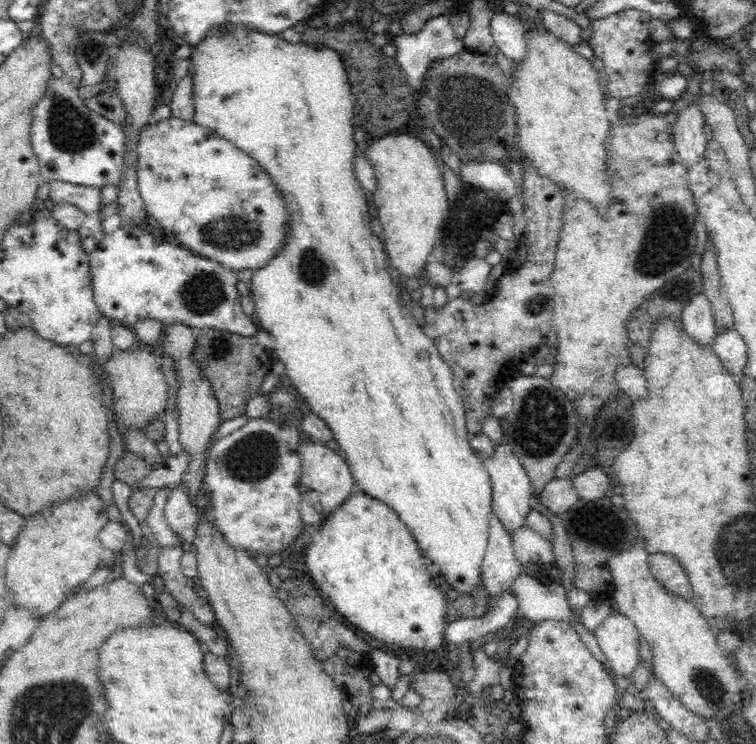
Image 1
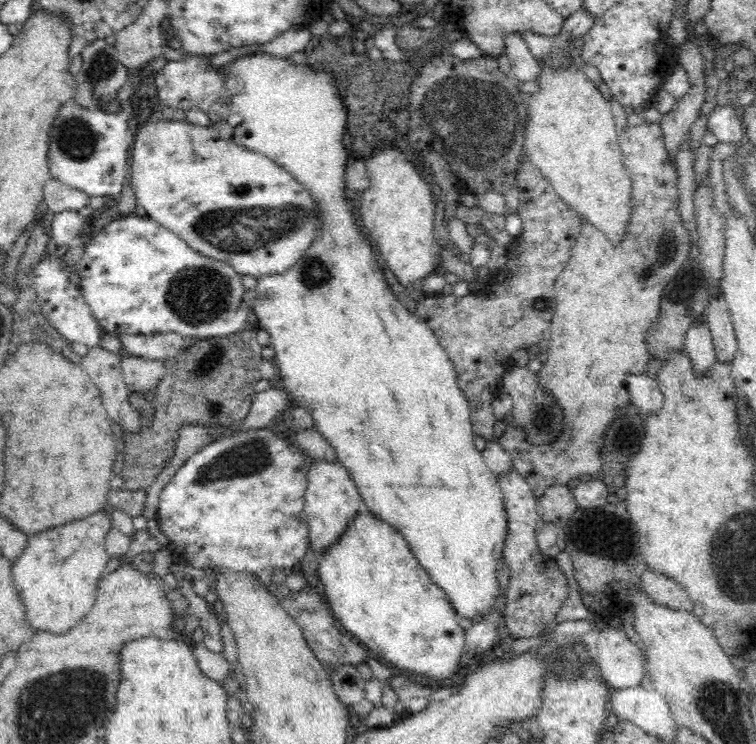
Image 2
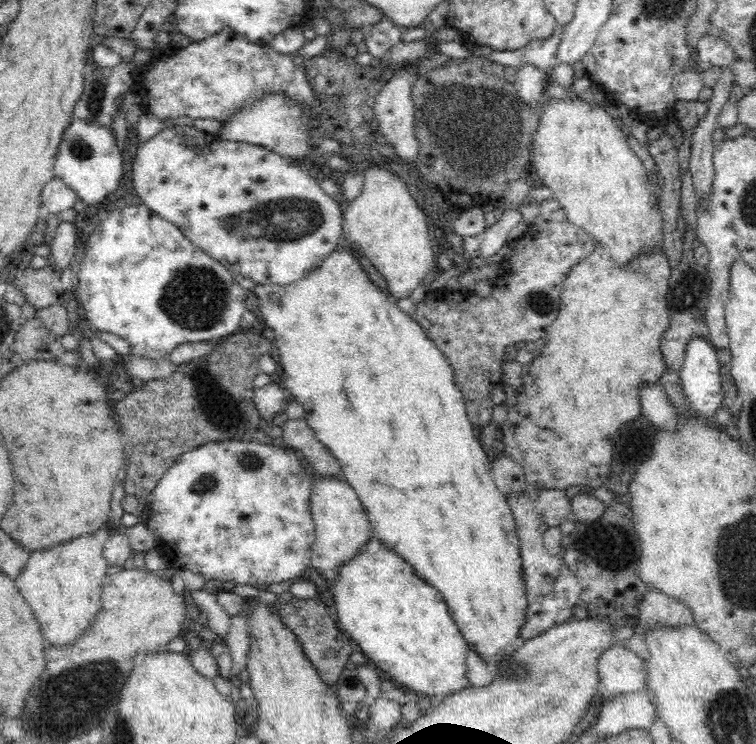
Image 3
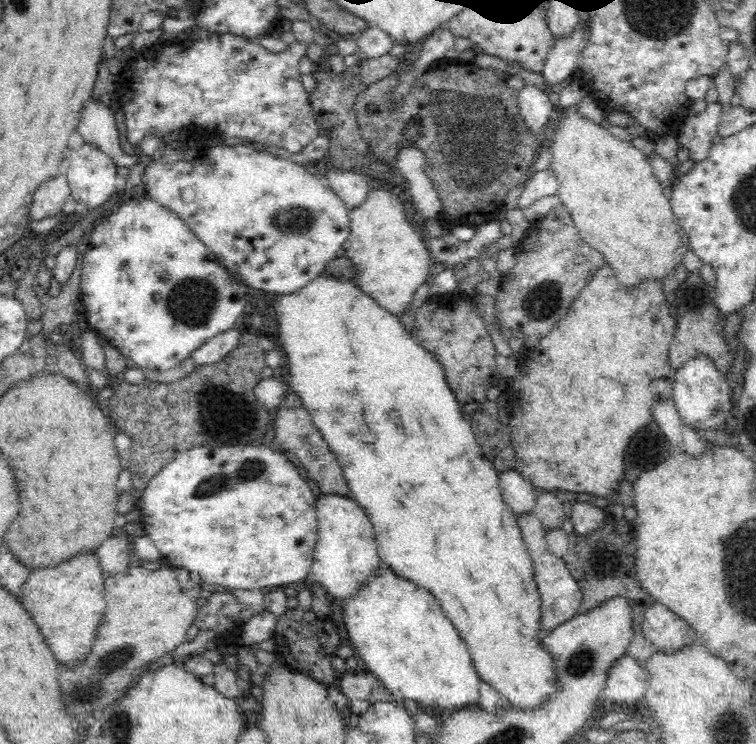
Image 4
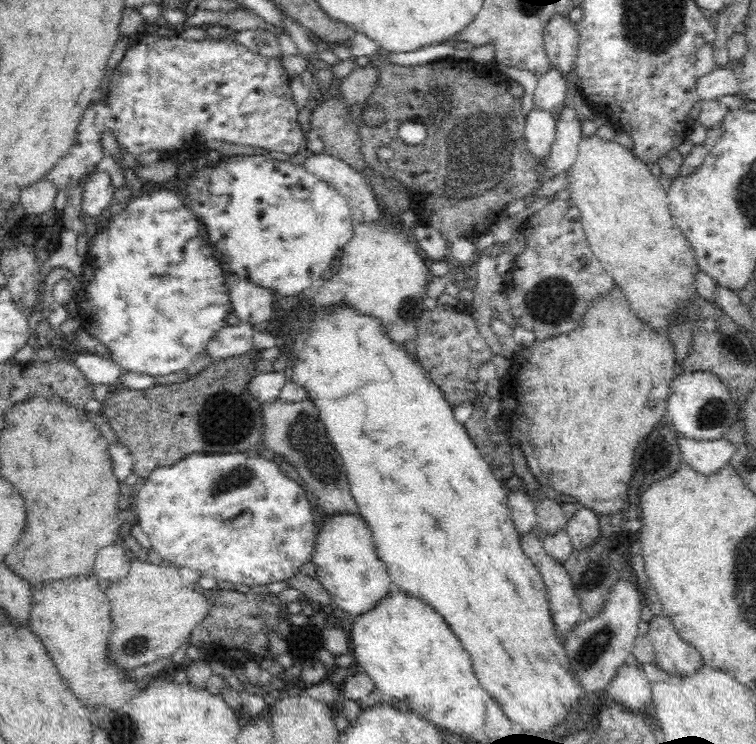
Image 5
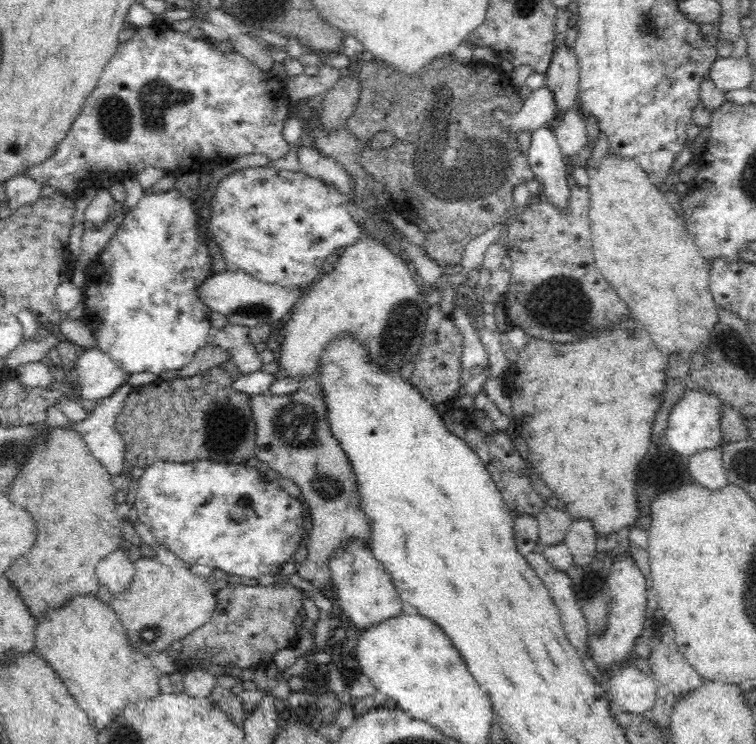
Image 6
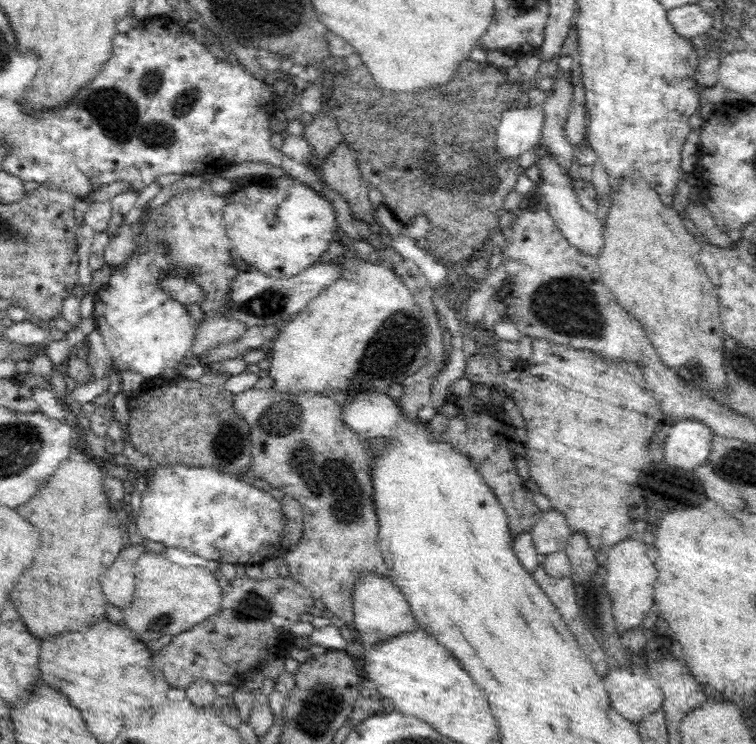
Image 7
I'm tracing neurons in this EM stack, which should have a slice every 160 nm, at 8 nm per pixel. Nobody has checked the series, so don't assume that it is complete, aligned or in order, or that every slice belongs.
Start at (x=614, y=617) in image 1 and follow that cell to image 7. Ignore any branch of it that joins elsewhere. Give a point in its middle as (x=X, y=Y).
(x=635, y=694)

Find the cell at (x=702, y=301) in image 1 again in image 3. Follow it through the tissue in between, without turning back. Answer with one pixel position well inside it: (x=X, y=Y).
(x=701, y=380)

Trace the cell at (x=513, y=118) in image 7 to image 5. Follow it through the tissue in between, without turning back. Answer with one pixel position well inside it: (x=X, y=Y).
(x=551, y=93)

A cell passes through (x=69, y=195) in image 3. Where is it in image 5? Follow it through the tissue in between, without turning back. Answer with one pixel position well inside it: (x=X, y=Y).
(x=36, y=199)

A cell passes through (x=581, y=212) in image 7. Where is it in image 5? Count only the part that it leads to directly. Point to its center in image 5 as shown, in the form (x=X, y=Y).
(x=540, y=125)

